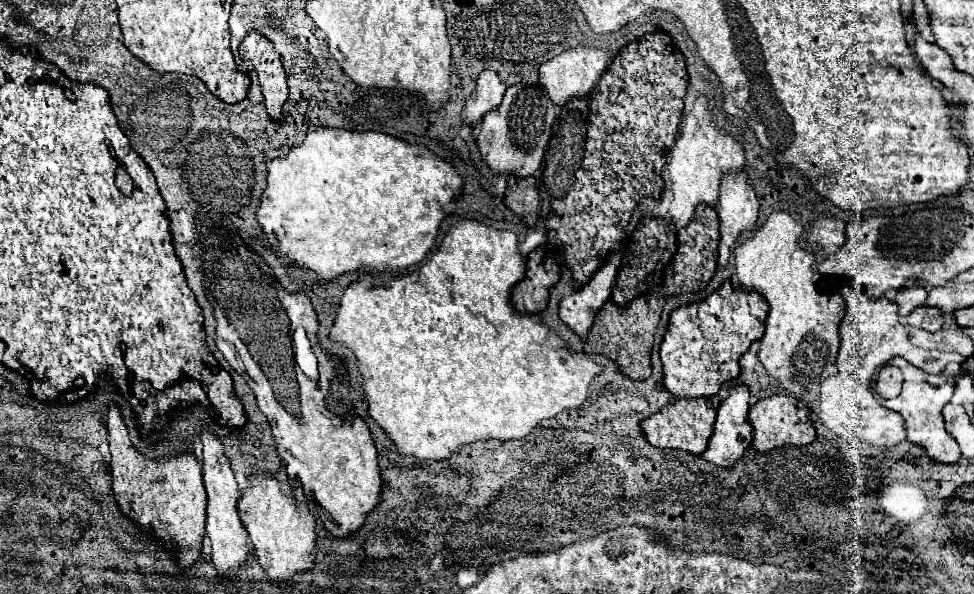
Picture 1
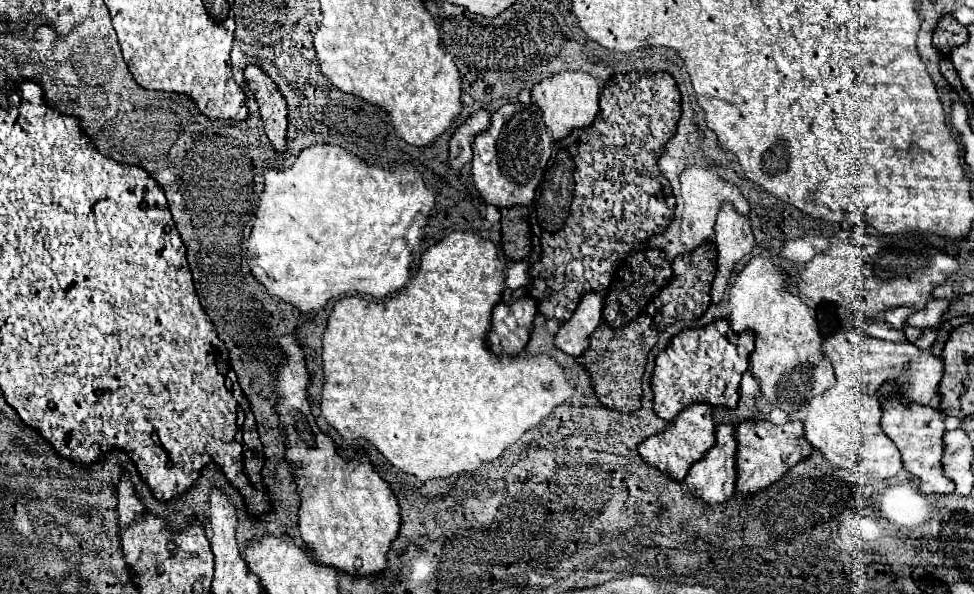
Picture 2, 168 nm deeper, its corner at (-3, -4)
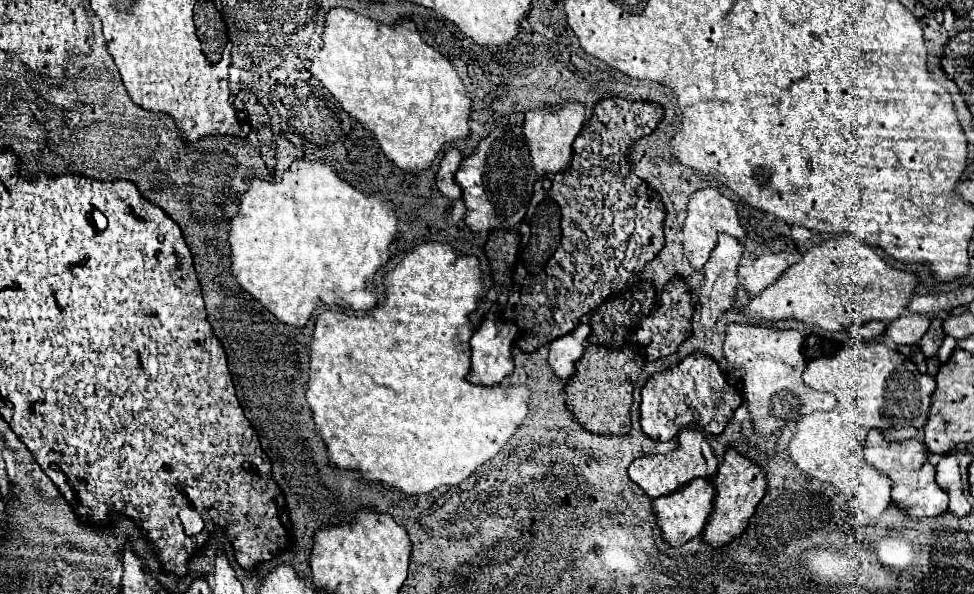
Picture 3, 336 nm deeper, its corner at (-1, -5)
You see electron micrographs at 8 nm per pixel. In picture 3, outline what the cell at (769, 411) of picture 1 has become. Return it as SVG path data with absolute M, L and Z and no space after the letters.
M733 446L727 448L725 452L725 460L717 470L715 476L715 486L717 486L717 494L715 494L715 508L711 512L711 518L707 520L707 526L703 530L703 538L711 544L711 546L723 546L727 544L731 538L739 536L749 518L755 512L755 506L761 502L761 498L765 496L767 490L767 472L763 470L763 466L759 466L757 462L749 460L745 454L737 452Z

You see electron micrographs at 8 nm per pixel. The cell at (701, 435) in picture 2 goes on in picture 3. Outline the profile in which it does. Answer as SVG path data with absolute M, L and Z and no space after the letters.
M683 428L677 436L677 448L669 454L647 454L641 458L635 458L629 466L629 478L639 484L645 494L649 494L651 498L659 498L665 494L675 492L677 488L685 486L687 482L691 482L693 478L711 478L717 472L717 458L713 448L707 442L707 436L701 428Z

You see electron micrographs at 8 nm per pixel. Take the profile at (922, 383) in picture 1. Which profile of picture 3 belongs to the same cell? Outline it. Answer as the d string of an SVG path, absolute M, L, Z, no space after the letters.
M871 428L867 442L865 442L865 450L863 450L863 460L873 464L879 472L883 472L891 478L891 482L893 482L891 500L895 500L913 518L937 516L947 510L949 494L945 494L945 490L937 488L935 466L929 462L929 450L927 450L925 442L921 442L919 438L909 438L903 442L889 442L889 440L885 440L883 430Z

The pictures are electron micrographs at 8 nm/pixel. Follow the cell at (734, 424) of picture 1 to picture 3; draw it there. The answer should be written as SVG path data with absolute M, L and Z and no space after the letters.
M695 478L693 482L689 482L689 486L683 486L677 494L667 494L665 498L655 498L653 508L659 516L659 528L663 530L665 540L671 546L679 546L683 544L683 540L691 540L697 534L703 532L711 510L713 510L713 502L715 502L715 480L713 478Z

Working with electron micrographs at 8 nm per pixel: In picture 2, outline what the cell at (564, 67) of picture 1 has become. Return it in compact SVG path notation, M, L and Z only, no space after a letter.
M563 71L551 79L537 83L531 91L531 101L539 107L541 117L553 141L567 137L573 129L585 129L595 121L599 111L599 81L581 71Z

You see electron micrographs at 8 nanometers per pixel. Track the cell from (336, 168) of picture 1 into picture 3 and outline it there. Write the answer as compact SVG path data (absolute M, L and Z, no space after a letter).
M295 160L287 172L283 174L281 182L267 182L261 178L255 178L249 186L249 190L243 194L241 198L241 210L237 216L231 218L231 234L229 234L229 242L231 242L231 272L237 278L237 282L241 284L243 290L247 290L255 300L259 300L269 312L273 312L273 316L277 316L281 322L289 324L289 326L305 326L309 316L319 310L321 306L343 306L349 310L371 310L371 306L375 306L379 302L379 294L377 290L369 284L373 280L373 276L387 263L390 258L389 248L397 238L397 224L399 224L399 210L397 206L387 200L381 192L375 194L367 194L365 190L357 190L353 188L349 182L345 182L343 178L339 178L339 174L323 162L311 162L311 160Z

